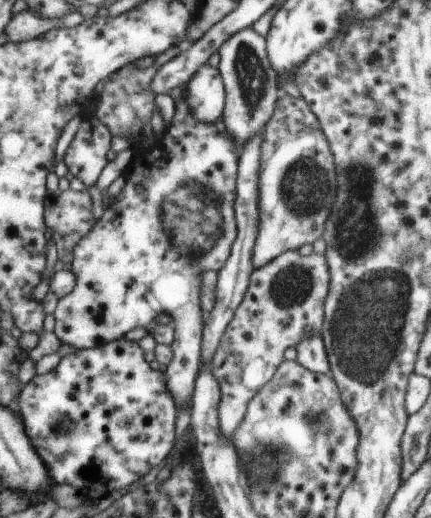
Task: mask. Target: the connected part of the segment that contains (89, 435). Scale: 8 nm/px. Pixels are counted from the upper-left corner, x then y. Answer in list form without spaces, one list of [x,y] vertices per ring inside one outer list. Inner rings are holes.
[[[126,338],[106,344],[105,346],[95,347],[94,349],[77,350],[63,358],[57,370],[46,375],[38,375],[25,386],[20,395],[21,416],[27,428],[27,434],[31,436],[32,443],[43,456],[44,463],[50,468],[51,476],[56,483],[73,486],[90,498],[100,500],[110,496],[116,490],[124,490],[126,486],[136,484],[144,476],[148,476],[156,466],[164,464],[175,450],[178,436],[178,405],[175,395],[172,394],[169,384],[166,384],[167,374],[164,370],[154,370],[152,364],[146,360],[146,352],[138,342],[130,342]]]

